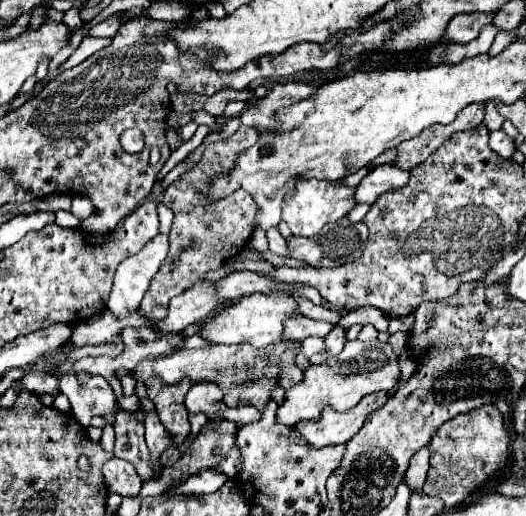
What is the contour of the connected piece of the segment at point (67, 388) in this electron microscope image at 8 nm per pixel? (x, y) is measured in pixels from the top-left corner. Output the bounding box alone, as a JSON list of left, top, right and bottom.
[46,366,120,428]

